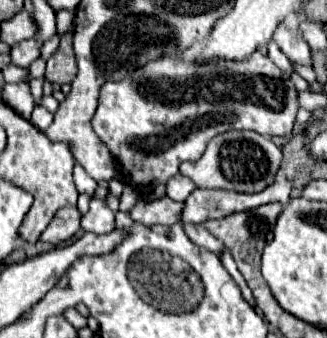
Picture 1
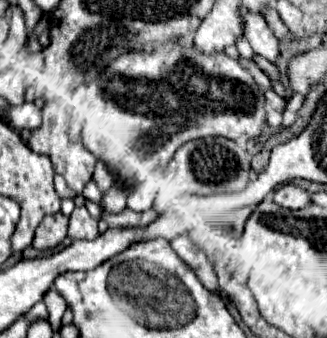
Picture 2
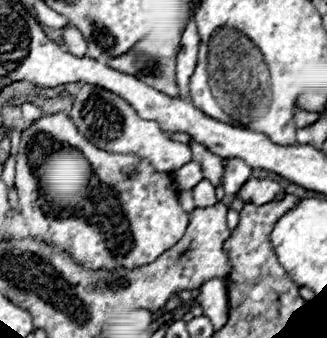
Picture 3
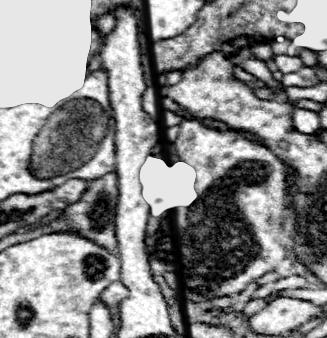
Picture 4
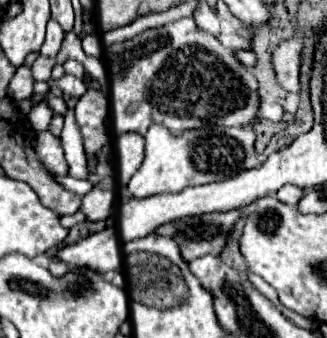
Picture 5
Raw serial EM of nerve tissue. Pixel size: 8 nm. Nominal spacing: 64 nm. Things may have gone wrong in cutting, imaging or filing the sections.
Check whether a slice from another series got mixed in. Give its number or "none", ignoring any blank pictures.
none

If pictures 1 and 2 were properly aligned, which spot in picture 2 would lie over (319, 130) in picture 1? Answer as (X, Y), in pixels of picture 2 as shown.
(294, 136)

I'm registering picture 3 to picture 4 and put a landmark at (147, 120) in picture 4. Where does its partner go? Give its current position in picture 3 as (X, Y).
(219, 152)

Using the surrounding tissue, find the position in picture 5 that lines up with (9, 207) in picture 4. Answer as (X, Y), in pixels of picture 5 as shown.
(237, 314)

